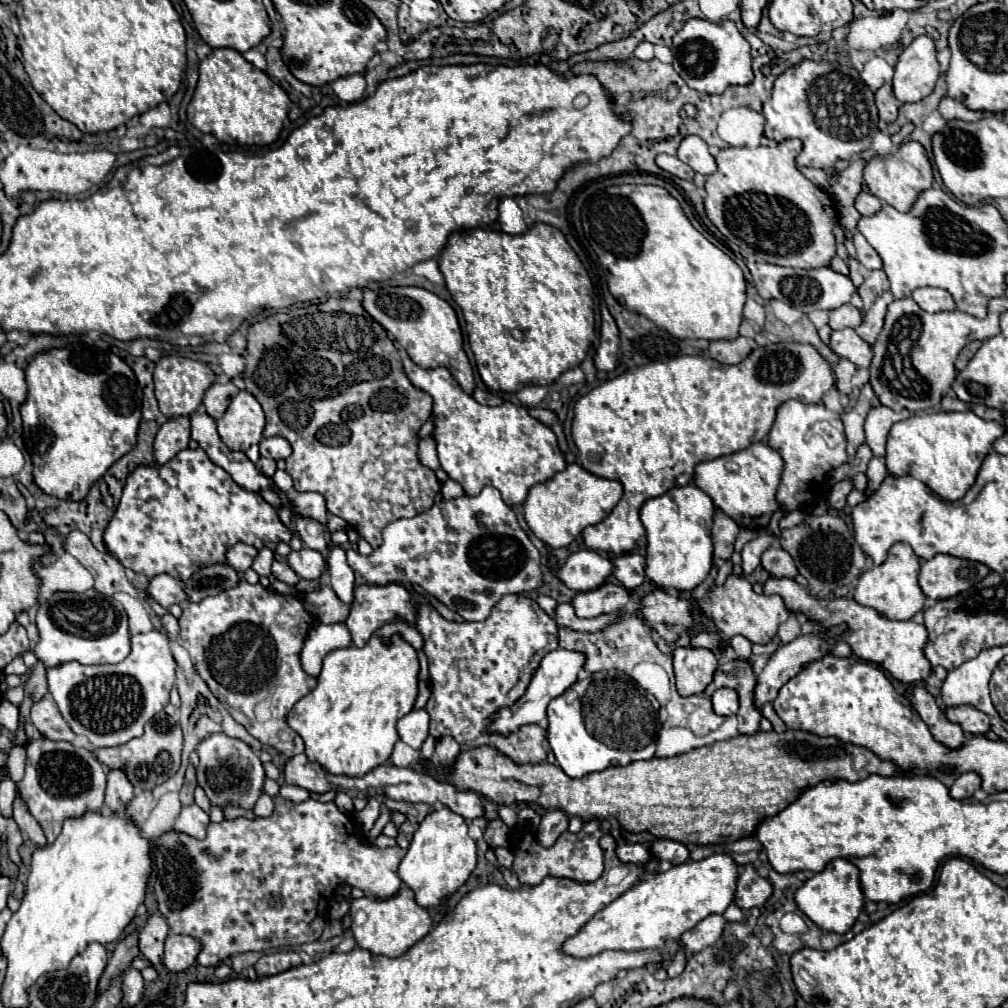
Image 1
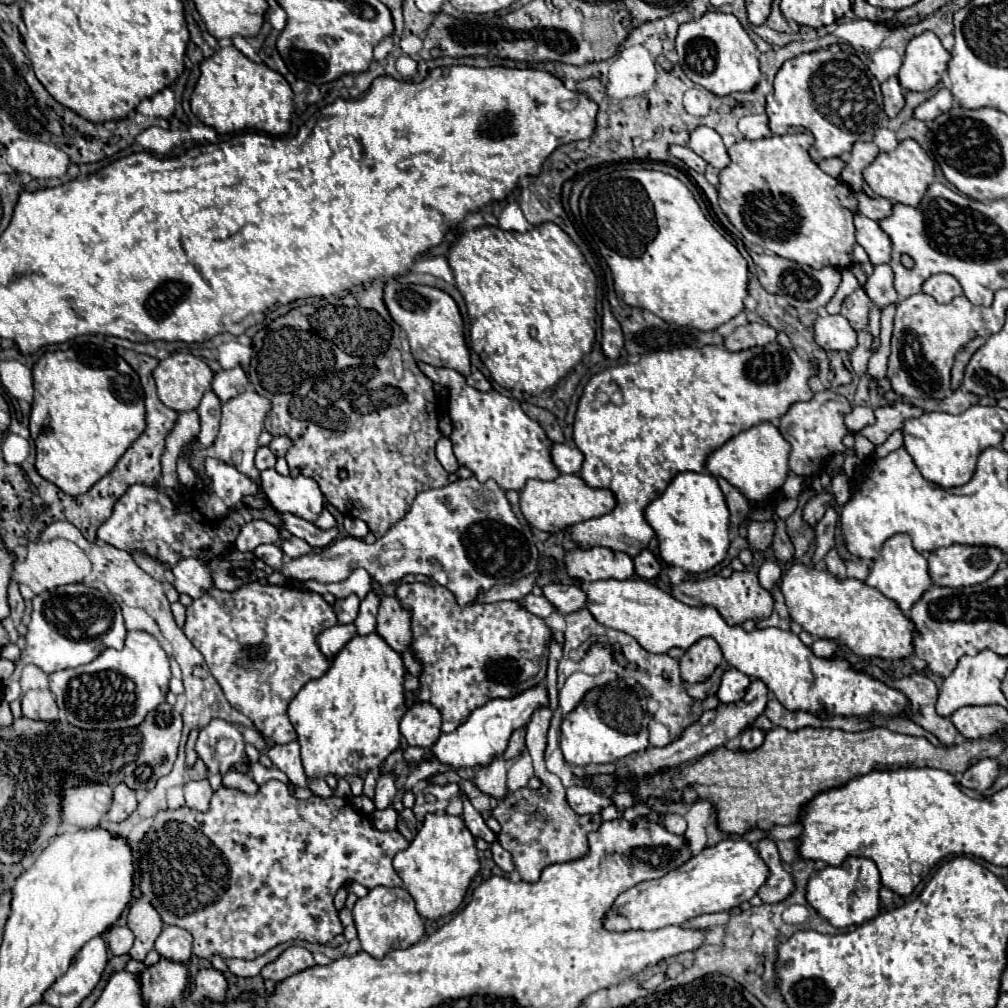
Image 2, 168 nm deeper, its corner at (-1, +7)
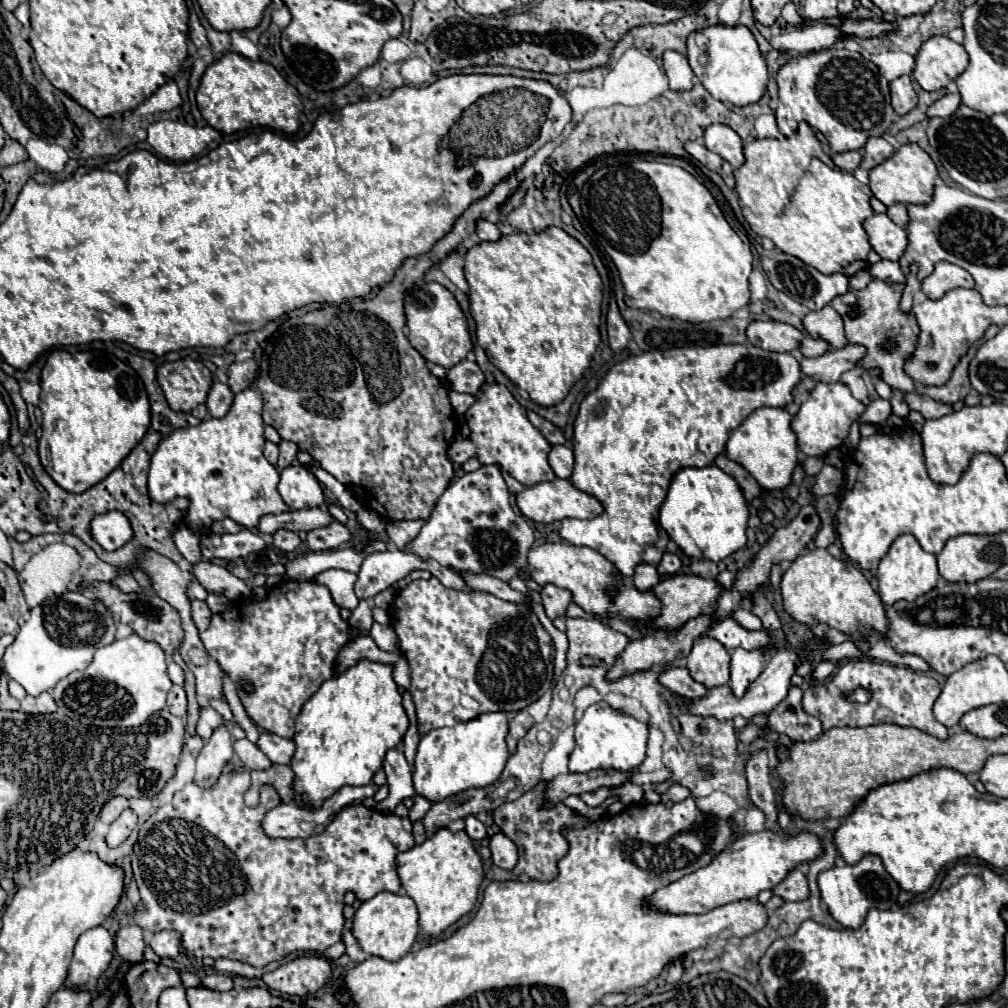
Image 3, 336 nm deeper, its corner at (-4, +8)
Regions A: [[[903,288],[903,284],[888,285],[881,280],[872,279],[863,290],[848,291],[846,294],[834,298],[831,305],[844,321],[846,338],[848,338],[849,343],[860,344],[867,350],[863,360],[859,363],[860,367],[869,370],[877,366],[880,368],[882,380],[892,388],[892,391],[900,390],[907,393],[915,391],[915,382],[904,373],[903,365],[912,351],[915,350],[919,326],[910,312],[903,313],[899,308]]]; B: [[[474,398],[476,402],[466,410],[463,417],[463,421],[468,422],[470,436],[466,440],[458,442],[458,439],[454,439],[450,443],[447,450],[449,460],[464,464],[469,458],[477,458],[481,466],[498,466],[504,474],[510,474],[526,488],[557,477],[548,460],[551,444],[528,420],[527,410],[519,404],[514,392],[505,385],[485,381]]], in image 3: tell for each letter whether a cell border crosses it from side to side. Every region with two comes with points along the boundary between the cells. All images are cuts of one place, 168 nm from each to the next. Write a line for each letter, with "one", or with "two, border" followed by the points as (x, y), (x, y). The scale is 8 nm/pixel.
A: one
B: one

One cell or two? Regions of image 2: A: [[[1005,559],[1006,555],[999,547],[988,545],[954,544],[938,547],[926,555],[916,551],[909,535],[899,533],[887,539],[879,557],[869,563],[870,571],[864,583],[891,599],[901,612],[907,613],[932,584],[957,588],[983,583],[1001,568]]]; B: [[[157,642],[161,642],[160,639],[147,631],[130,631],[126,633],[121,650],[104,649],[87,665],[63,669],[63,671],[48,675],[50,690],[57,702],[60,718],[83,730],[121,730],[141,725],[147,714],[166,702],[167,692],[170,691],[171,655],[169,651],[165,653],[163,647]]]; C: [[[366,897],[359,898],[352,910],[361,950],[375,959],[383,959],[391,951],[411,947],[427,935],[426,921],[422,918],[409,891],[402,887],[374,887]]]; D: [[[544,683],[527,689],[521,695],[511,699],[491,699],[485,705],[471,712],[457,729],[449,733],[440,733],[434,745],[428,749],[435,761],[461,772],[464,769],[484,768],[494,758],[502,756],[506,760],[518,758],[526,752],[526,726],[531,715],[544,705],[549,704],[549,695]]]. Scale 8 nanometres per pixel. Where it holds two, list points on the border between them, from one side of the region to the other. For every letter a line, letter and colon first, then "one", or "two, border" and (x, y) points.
A: two, border (927, 555), (928, 575), (932, 583)
B: one
C: one
D: two, border (525, 726), (520, 726), (510, 735), (502, 755)

